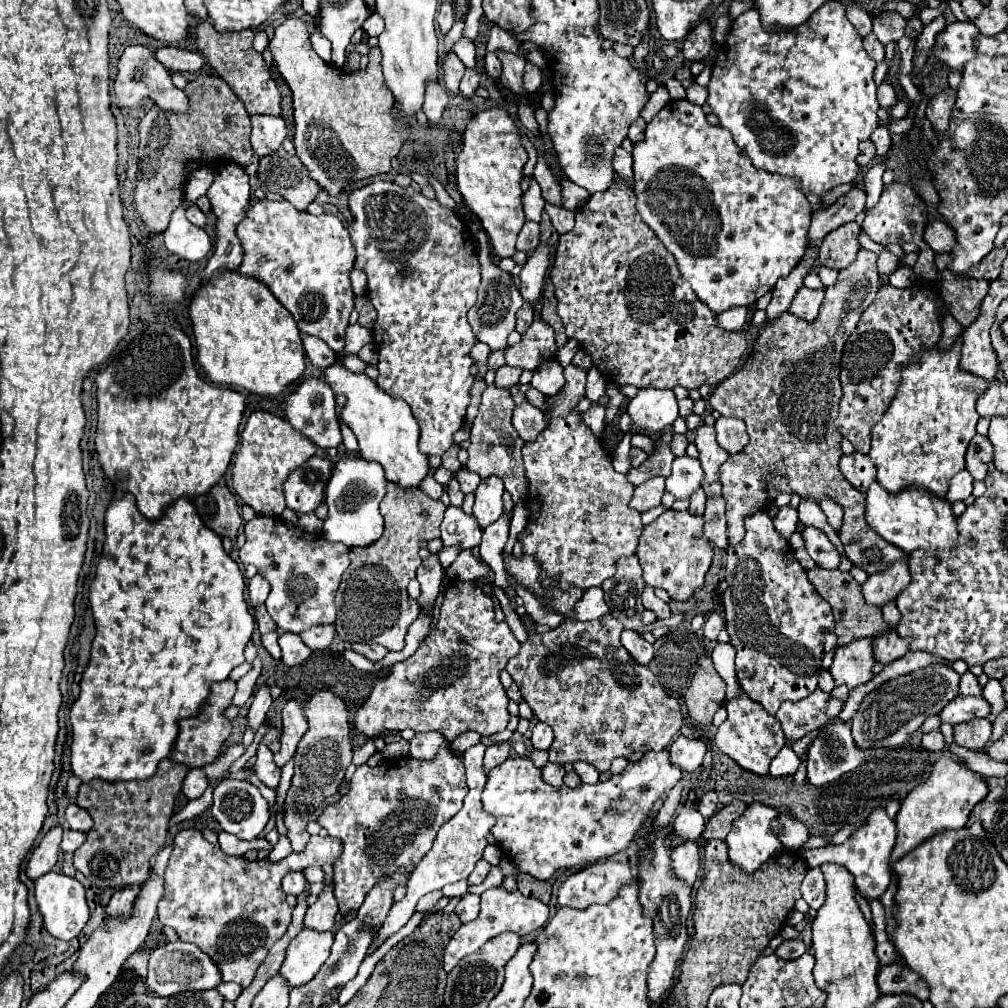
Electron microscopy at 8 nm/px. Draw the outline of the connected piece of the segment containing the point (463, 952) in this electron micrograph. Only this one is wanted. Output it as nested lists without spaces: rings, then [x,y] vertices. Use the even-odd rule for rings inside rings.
[[[502,885],[484,891],[482,893],[480,915],[474,921],[464,923],[454,933],[450,943],[446,945],[446,949],[444,949],[444,971],[448,973],[450,969],[454,969],[462,957],[478,951],[492,937],[496,937],[504,931],[514,931],[518,935],[528,935],[530,931],[540,929],[546,923],[546,919],[548,919],[548,905],[544,905],[542,901],[538,901],[534,897],[524,897],[520,891],[506,891]]]

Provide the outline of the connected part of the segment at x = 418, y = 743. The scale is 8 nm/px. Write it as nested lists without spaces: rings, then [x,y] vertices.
[[[416,733],[414,739],[410,743],[410,757],[418,759],[418,761],[432,761],[436,757],[436,753],[442,747],[450,747],[450,741],[444,739],[444,735],[440,733]]]

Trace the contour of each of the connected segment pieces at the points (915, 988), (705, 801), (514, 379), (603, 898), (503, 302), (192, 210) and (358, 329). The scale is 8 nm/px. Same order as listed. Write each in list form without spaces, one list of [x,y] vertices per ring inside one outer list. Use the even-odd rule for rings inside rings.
[[[884,965],[878,971],[878,987],[884,995],[910,993],[920,1001],[928,999],[928,985],[906,965]]]
[[[706,791],[706,793],[700,797],[700,801],[698,801],[698,811],[702,813],[702,817],[708,819],[708,817],[714,813],[716,805],[718,805],[716,793],[714,793],[714,791]]]
[[[502,365],[500,367],[500,371],[496,373],[496,385],[498,387],[504,387],[504,389],[510,389],[510,387],[514,387],[514,385],[518,385],[520,381],[520,373],[522,373],[522,369],[518,369],[518,367],[510,367],[510,365]]]
[[[600,861],[594,867],[586,867],[582,871],[578,871],[576,875],[570,875],[558,889],[558,905],[562,907],[574,907],[574,909],[582,909],[582,907],[590,907],[594,903],[608,903],[610,899],[614,899],[614,895],[618,895],[618,889],[632,881],[632,871],[628,865],[624,863],[616,863],[616,861]]]
[[[482,229],[474,235],[474,245],[476,245],[476,253],[478,253],[480,269],[482,269],[482,283],[480,283],[480,289],[478,289],[478,301],[468,311],[468,323],[472,327],[472,333],[474,333],[476,341],[486,343],[490,347],[490,351],[506,349],[508,347],[506,339],[514,331],[514,325],[516,325],[516,311],[522,307],[524,299],[520,295],[520,289],[514,285],[510,273],[504,273],[494,263],[488,235]]]
[[[190,205],[190,207],[186,209],[186,217],[190,219],[190,223],[194,223],[194,225],[198,225],[198,227],[204,227],[204,225],[206,225],[206,215],[200,211],[198,205]]]
[[[348,325],[346,329],[346,347],[344,353],[340,353],[340,357],[348,355],[348,353],[358,353],[366,343],[372,343],[372,331],[362,327],[362,325]]]

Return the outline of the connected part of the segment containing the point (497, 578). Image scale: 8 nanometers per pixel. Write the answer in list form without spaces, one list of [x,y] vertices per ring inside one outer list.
[[[504,511],[504,515],[498,521],[494,521],[494,525],[484,529],[482,543],[480,543],[480,555],[494,571],[494,583],[498,587],[502,587],[504,593],[512,599],[516,593],[506,583],[506,569],[504,569],[504,557],[502,557],[502,549],[504,549],[504,545],[508,541],[510,519],[512,519],[512,513]]]

